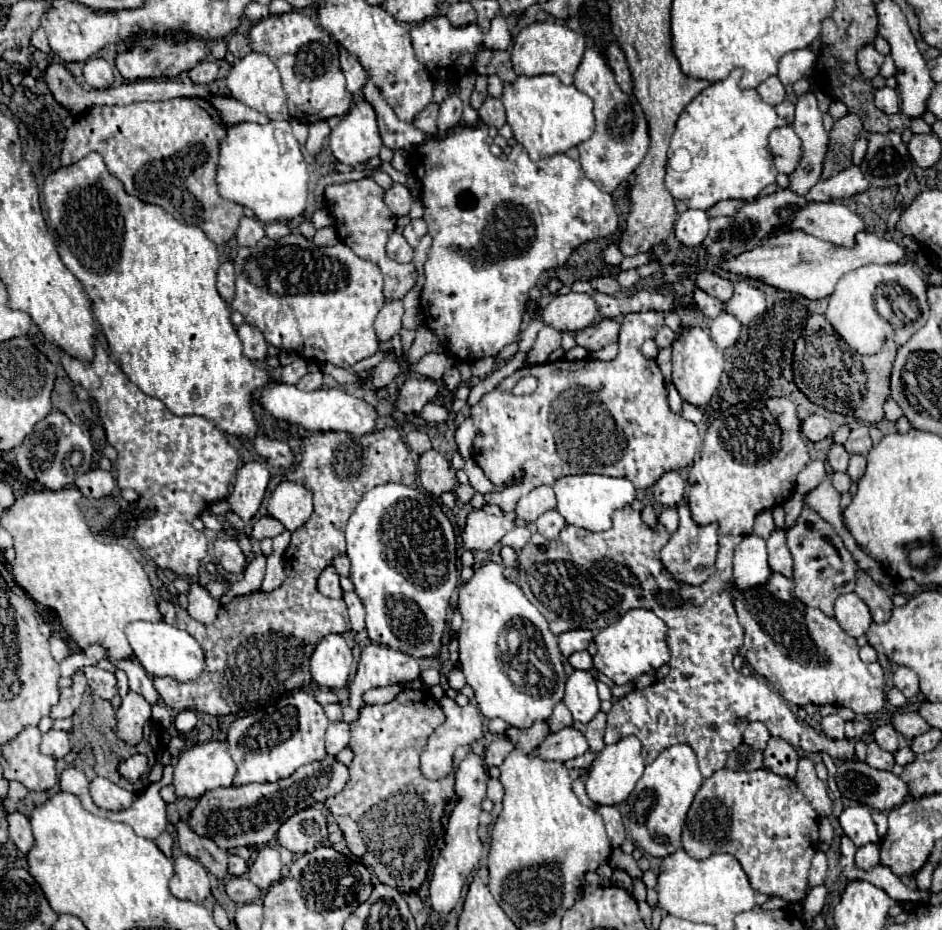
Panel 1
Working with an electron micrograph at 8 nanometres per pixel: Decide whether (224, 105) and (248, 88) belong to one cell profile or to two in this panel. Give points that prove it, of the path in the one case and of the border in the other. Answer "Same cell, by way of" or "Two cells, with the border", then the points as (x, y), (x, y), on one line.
Two cells, with the border (231, 97), (265, 114), (269, 120)

